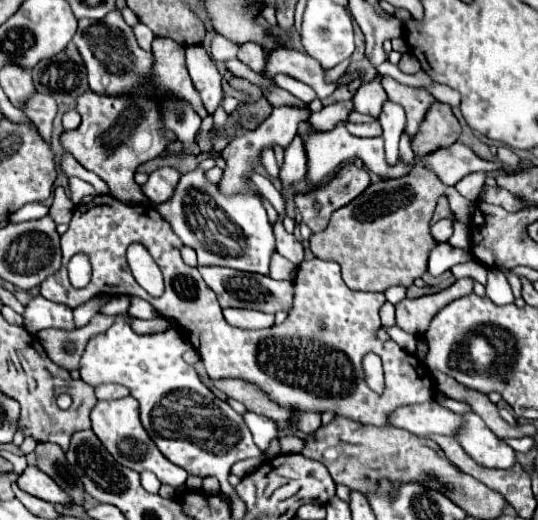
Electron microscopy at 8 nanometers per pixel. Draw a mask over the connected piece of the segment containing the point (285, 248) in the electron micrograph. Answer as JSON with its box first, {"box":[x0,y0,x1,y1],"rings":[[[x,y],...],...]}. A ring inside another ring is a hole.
{"box":[274,218,304,264],"rings":[[[282,218],[276,220],[274,224],[274,234],[276,234],[276,249],[278,254],[288,258],[292,264],[300,264],[304,258],[304,248],[301,241],[297,240],[294,234],[288,233],[282,226]]]}

